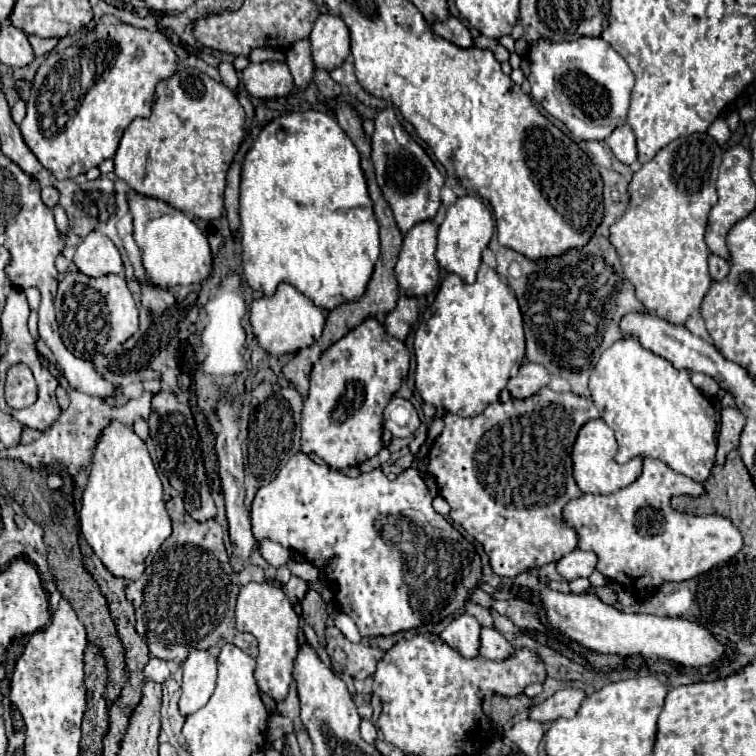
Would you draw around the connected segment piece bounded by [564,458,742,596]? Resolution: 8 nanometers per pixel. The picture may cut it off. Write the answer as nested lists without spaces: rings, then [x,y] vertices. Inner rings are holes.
[[[644,458],[644,468],[638,480],[634,480],[630,486],[618,490],[616,494],[608,496],[594,496],[594,494],[582,494],[576,500],[570,500],[564,506],[564,520],[568,526],[572,526],[578,534],[578,548],[590,550],[598,556],[596,570],[608,576],[612,582],[622,584],[626,590],[644,596],[648,592],[654,592],[662,582],[666,580],[688,580],[702,572],[708,572],[712,566],[720,562],[728,562],[736,552],[742,548],[742,534],[740,530],[724,516],[710,514],[710,516],[692,516],[684,512],[676,512],[670,508],[672,496],[702,496],[704,486],[700,482],[694,482],[692,478],[686,478],[682,474],[674,474],[664,462]]]

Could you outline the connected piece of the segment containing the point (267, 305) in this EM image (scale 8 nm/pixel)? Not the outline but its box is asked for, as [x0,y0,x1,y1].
[250,284,326,356]

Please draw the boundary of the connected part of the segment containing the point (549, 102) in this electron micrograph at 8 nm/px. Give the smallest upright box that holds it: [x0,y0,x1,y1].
[528,36,634,140]

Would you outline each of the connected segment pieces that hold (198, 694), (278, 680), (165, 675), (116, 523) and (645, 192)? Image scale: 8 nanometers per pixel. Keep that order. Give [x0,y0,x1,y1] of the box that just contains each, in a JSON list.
[[180,650,216,716],[236,582,298,702],[144,656,170,682],[80,422,170,580],[610,134,722,326]]

